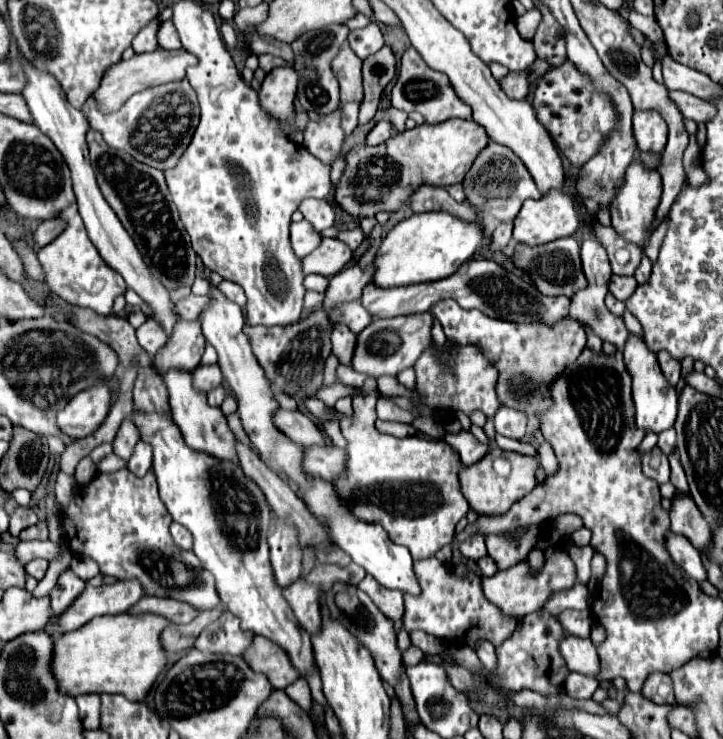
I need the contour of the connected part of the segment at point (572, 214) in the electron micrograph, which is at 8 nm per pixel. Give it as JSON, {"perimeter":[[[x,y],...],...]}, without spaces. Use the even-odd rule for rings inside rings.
{"perimeter":[[[558,189],[558,191],[550,191],[550,195],[538,199],[538,201],[534,201],[534,199],[524,201],[520,213],[514,219],[514,237],[512,239],[516,243],[536,247],[536,245],[544,245],[544,243],[550,243],[550,241],[556,241],[562,237],[570,237],[578,229],[578,225],[580,225],[580,211],[578,211],[576,201],[568,193]]]}

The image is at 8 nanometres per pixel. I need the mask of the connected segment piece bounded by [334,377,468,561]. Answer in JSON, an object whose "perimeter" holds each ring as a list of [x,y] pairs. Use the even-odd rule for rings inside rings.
{"perimeter":[[[366,379],[360,389],[364,395],[354,397],[354,415],[340,421],[342,435],[348,441],[348,469],[344,477],[334,481],[334,487],[350,503],[354,515],[380,523],[394,543],[410,549],[414,561],[434,557],[438,549],[452,543],[454,527],[468,511],[468,503],[456,481],[456,473],[462,469],[460,457],[444,441],[420,437],[398,439],[380,433],[374,427],[376,379]]]}

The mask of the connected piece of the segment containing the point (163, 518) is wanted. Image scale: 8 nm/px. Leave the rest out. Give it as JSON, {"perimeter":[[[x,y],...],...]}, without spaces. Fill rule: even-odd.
{"perimeter":[[[128,469],[98,473],[96,479],[72,497],[62,515],[64,527],[66,517],[74,527],[74,533],[70,535],[72,551],[98,561],[104,575],[122,581],[136,579],[146,595],[176,599],[198,611],[220,605],[212,573],[202,567],[202,561],[194,551],[184,551],[172,541],[168,531],[172,517],[158,495],[158,483],[152,469],[144,477],[132,475]]]}

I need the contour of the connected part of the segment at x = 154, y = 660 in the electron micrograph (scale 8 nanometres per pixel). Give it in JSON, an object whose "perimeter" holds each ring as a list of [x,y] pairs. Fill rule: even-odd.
{"perimeter":[[[106,615],[94,617],[82,629],[54,637],[52,675],[58,691],[76,697],[82,693],[120,693],[130,701],[142,701],[166,665],[160,633],[168,625],[164,617],[144,615]]]}

